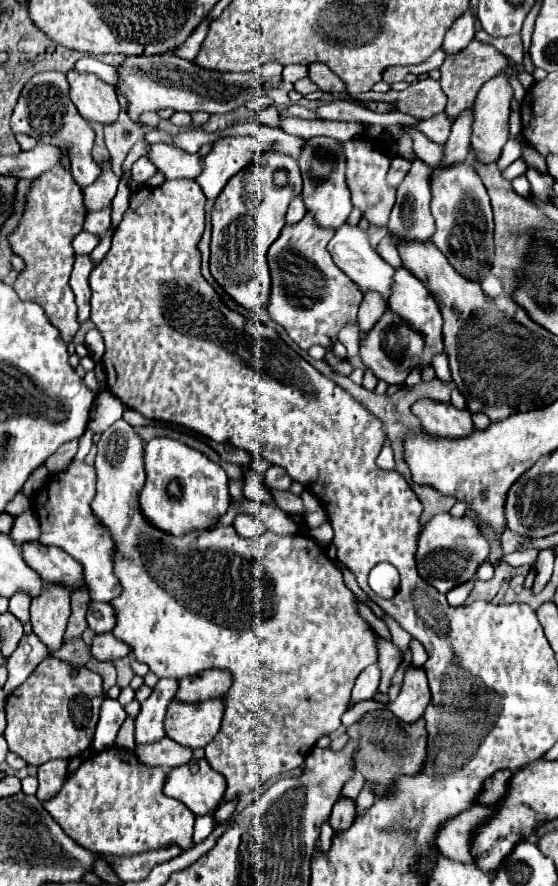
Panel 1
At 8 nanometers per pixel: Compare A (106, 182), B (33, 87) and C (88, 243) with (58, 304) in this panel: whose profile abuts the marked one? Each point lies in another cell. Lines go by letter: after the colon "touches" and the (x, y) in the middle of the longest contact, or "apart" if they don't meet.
A: touches (83, 200)
B: touches (75, 180)
C: touches (73, 240)

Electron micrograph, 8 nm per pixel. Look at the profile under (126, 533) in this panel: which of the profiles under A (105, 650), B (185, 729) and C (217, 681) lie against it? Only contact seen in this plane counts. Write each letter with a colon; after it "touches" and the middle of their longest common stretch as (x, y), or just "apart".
A: touches (123, 641)
B: touches (220, 722)
C: touches (213, 669)

